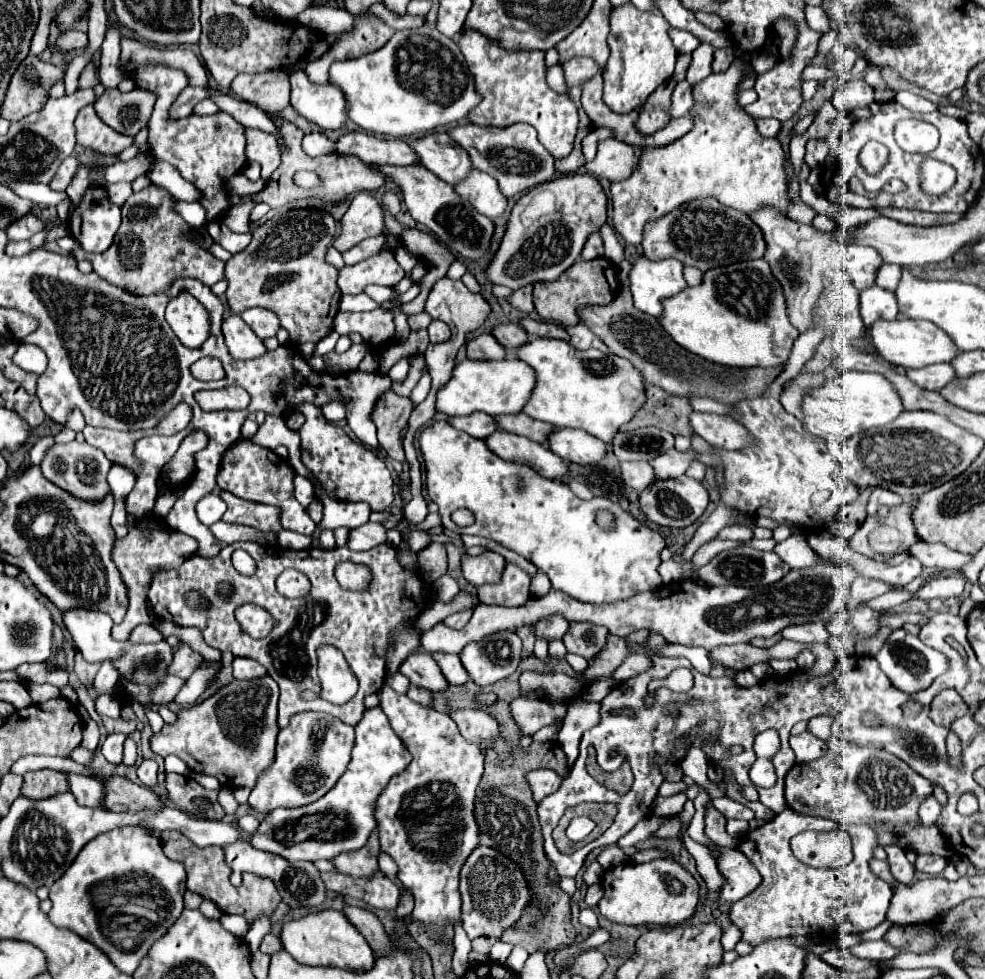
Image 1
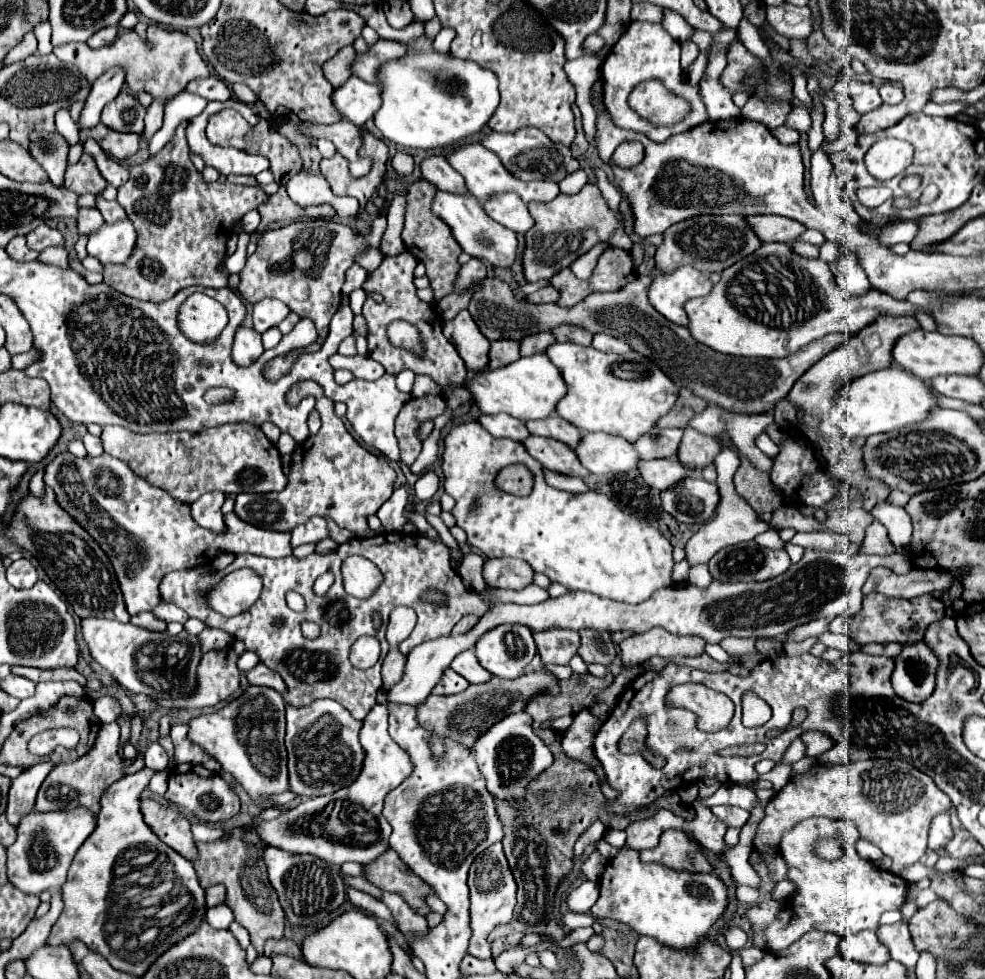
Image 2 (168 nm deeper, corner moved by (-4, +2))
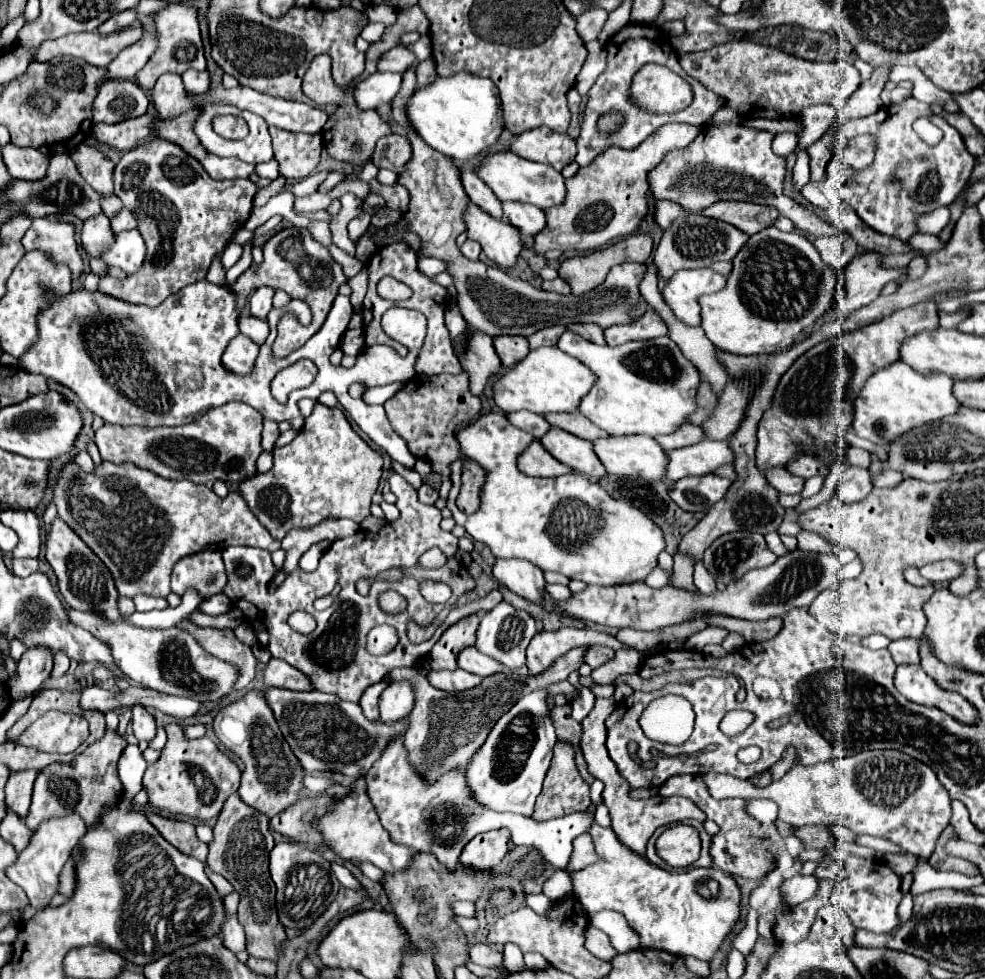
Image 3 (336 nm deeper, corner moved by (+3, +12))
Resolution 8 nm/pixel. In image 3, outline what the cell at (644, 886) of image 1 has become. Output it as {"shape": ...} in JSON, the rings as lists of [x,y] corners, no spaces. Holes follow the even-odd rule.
{"shape":[[[591,827],[591,837],[599,861],[571,873],[575,897],[593,915],[603,909],[619,911],[639,933],[641,947],[653,947],[675,955],[711,961],[723,937],[739,917],[739,887],[731,875],[717,867],[691,867],[683,873],[669,873],[637,855],[615,837],[611,827]]]}

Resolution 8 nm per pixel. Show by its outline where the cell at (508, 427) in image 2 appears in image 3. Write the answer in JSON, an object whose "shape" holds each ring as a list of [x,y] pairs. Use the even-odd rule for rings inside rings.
{"shape":[[[515,411],[515,413],[507,413],[505,417],[507,417],[507,421],[511,421],[511,425],[531,433],[535,439],[543,437],[549,429],[549,423],[541,415],[531,413],[531,411]]]}

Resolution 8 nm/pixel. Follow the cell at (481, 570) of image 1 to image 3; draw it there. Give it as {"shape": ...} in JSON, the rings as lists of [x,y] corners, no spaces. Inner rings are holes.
{"shape":[[[497,559],[493,563],[493,577],[513,593],[533,603],[539,603],[545,593],[543,571],[523,559]]]}

